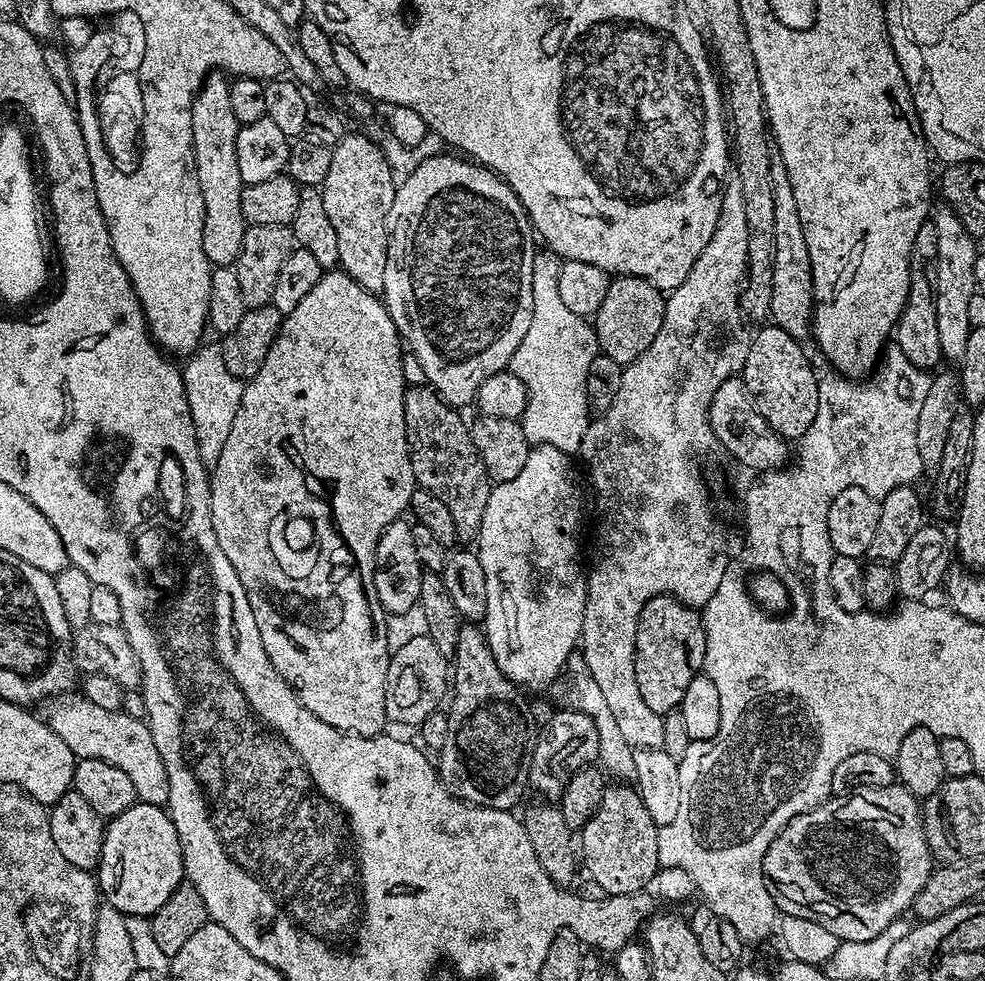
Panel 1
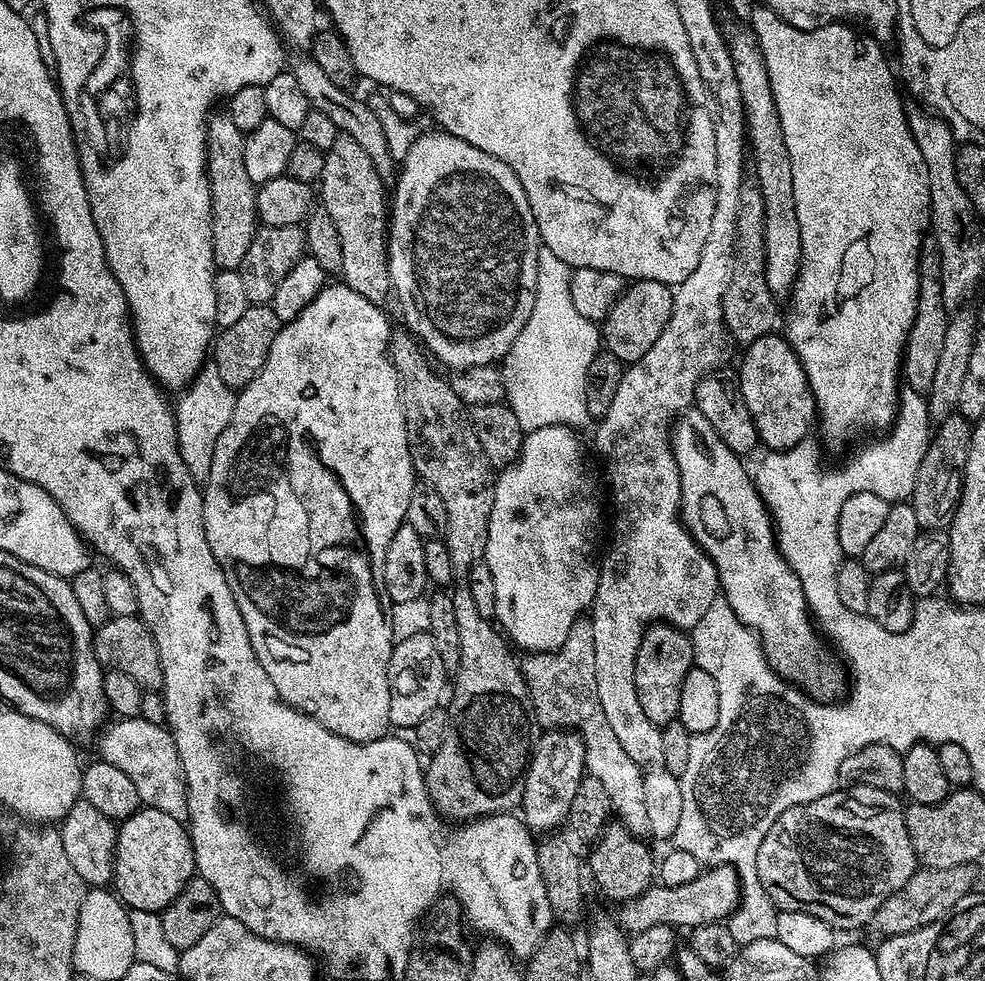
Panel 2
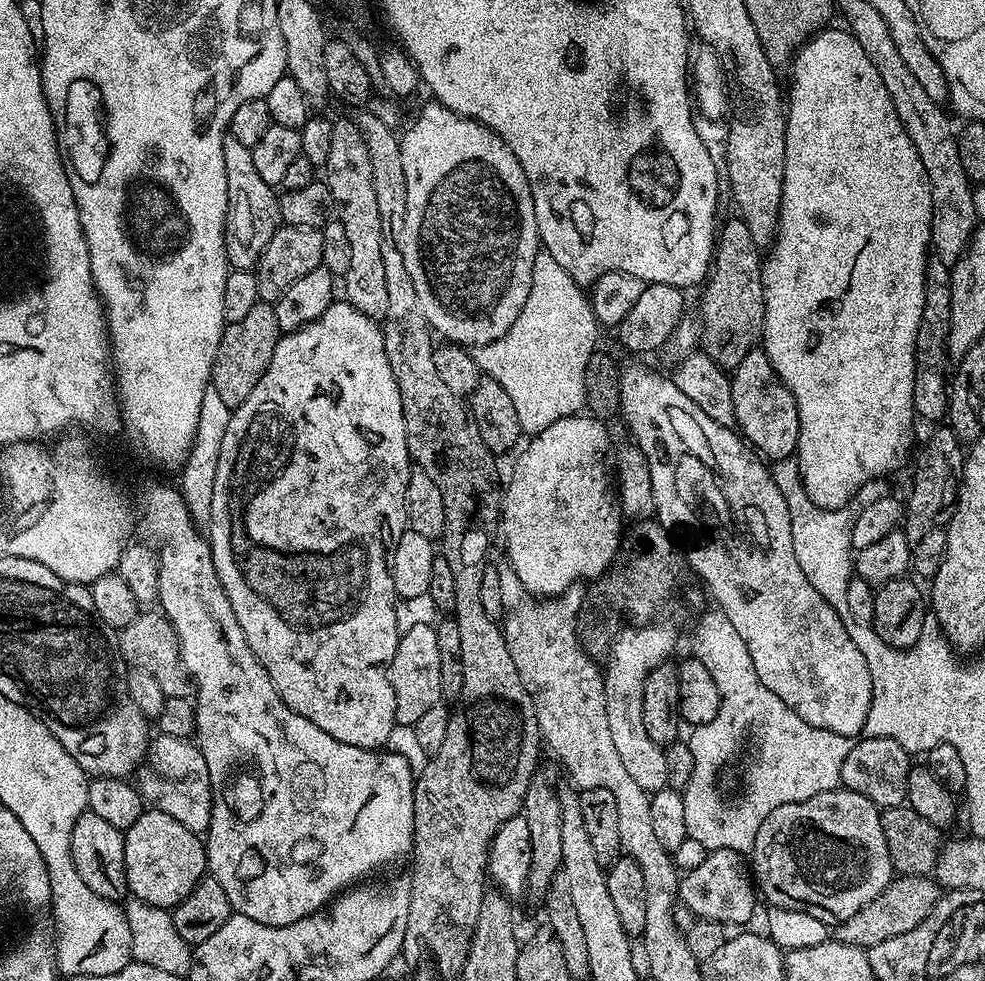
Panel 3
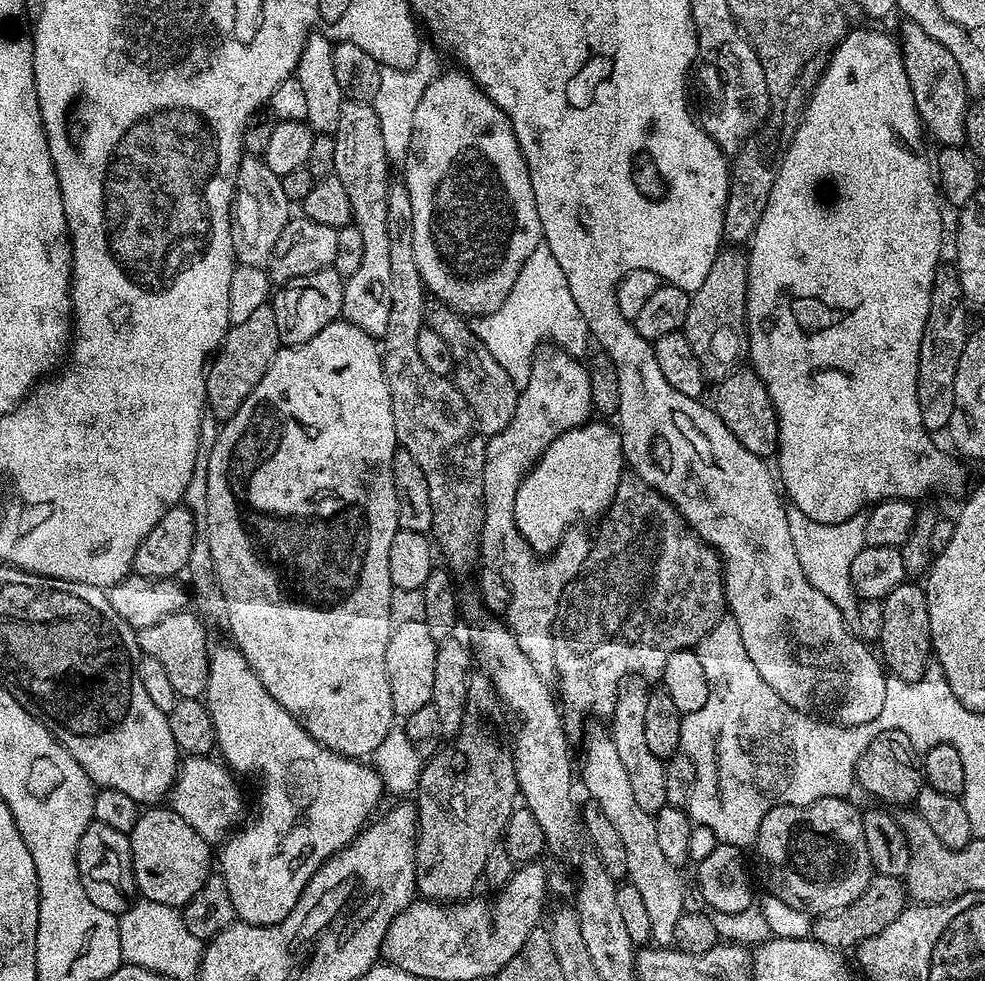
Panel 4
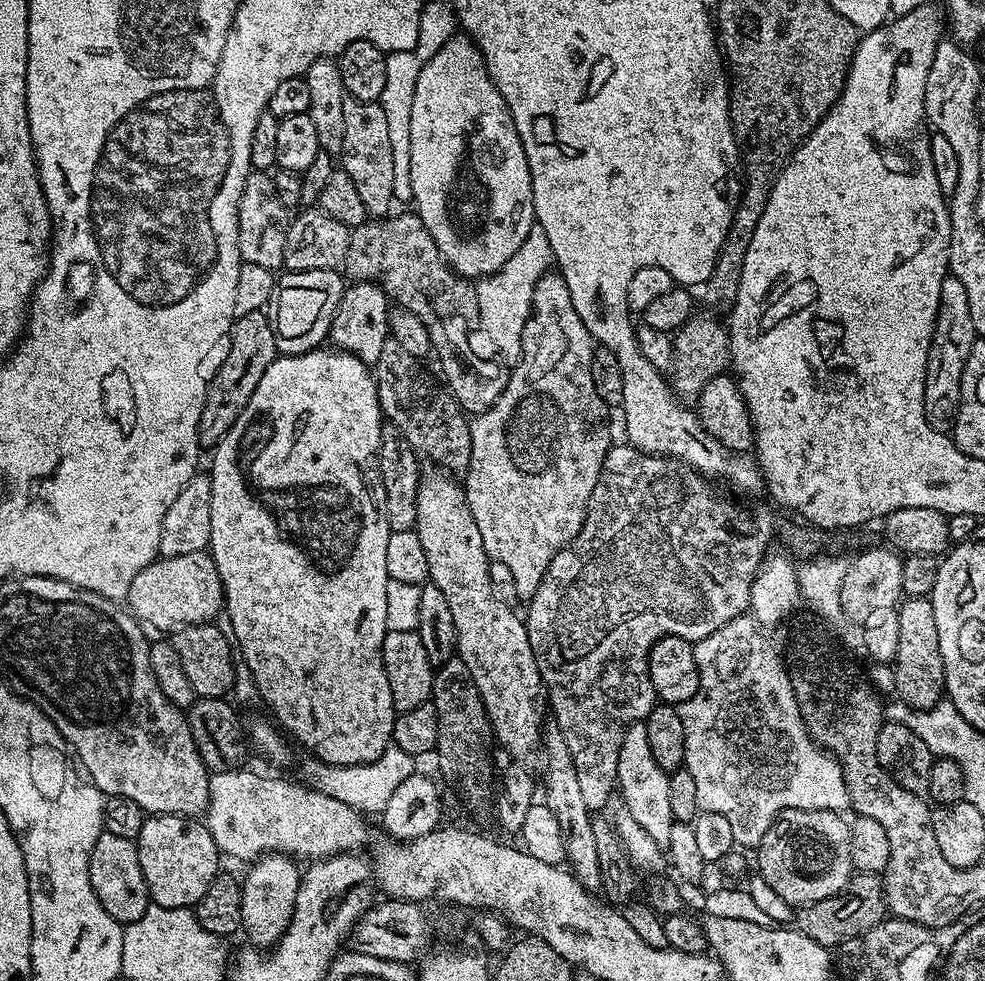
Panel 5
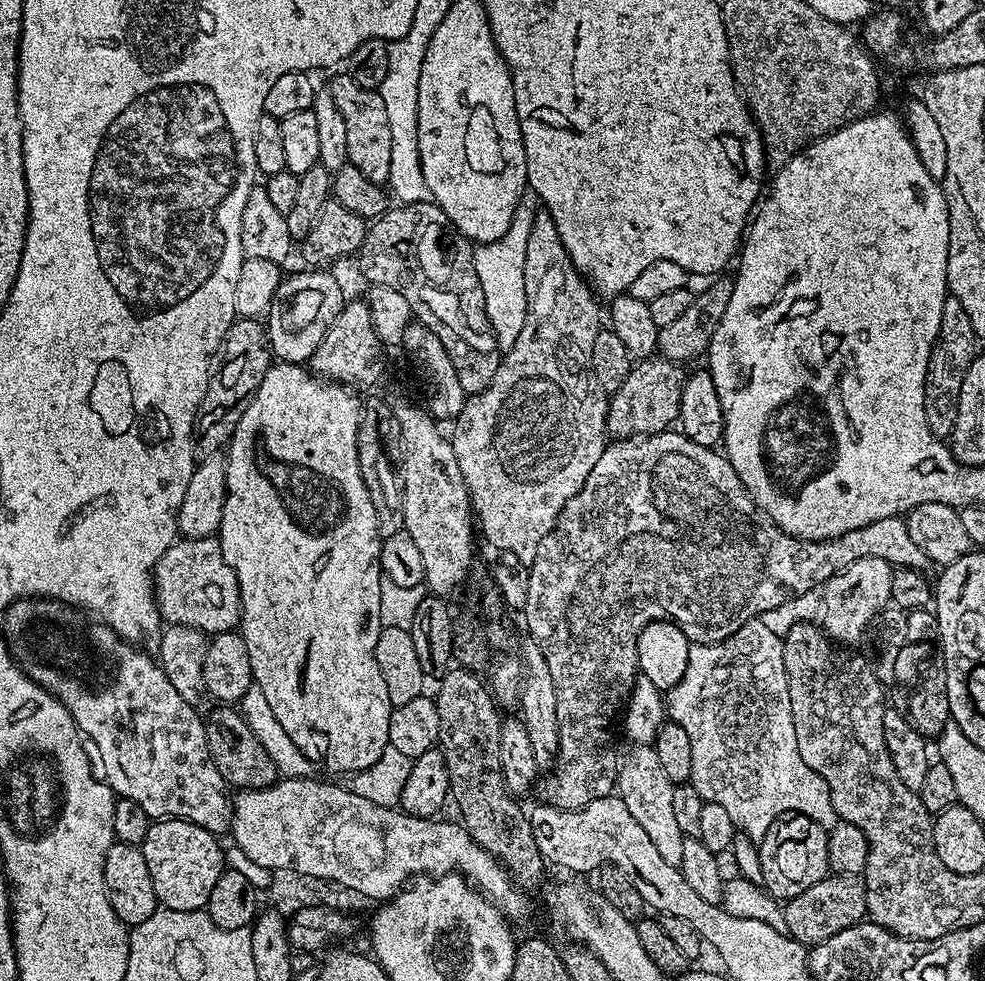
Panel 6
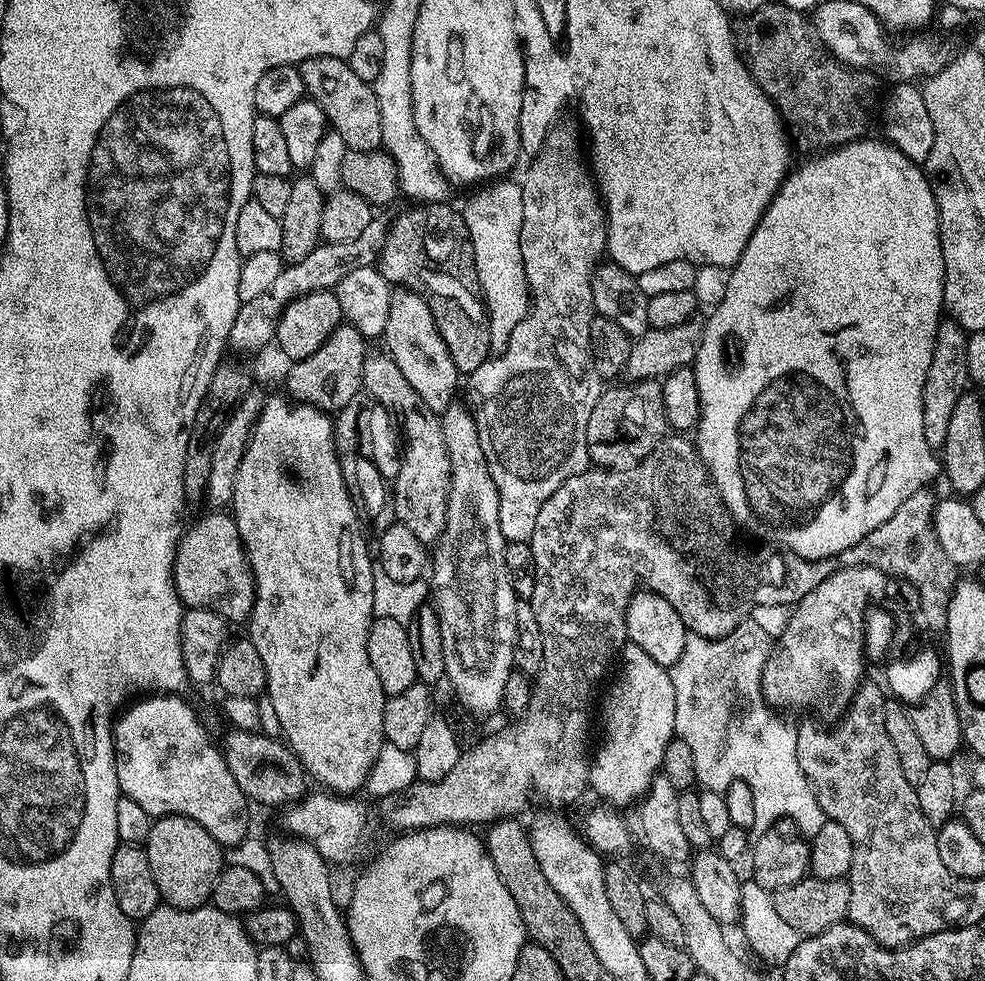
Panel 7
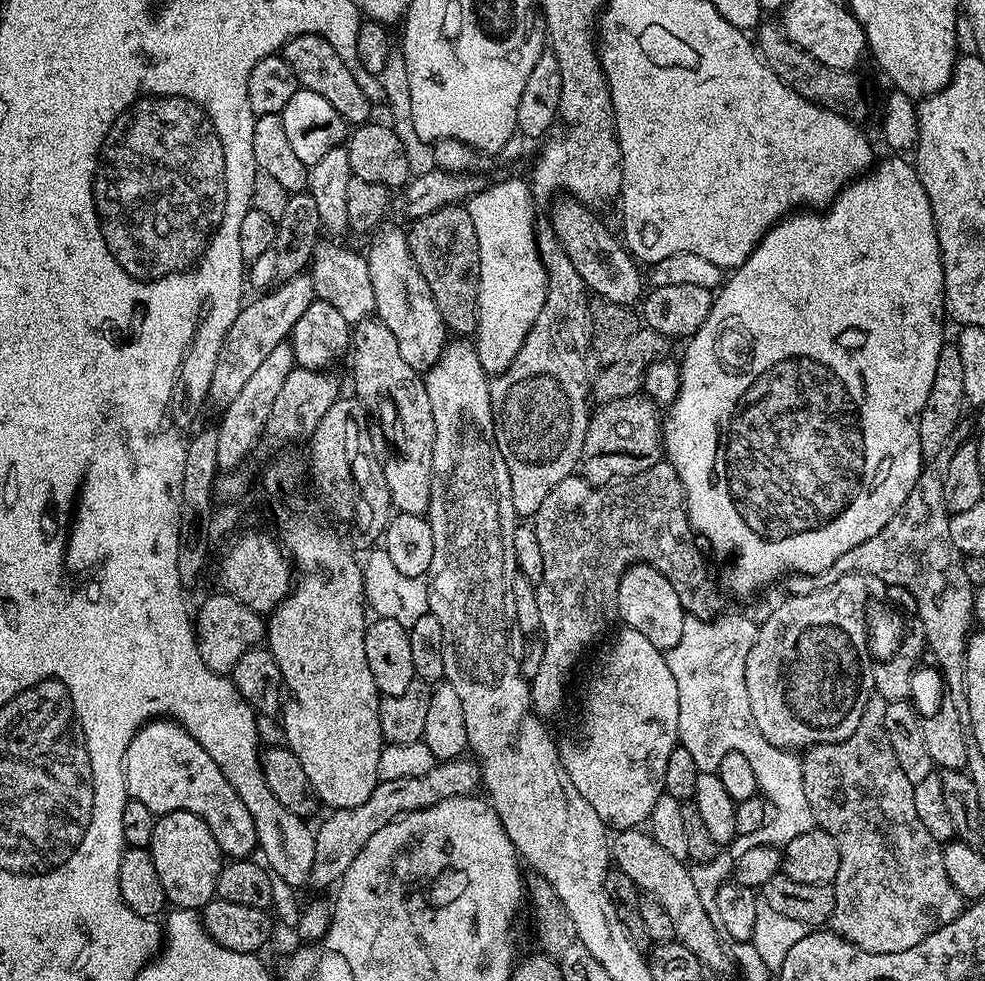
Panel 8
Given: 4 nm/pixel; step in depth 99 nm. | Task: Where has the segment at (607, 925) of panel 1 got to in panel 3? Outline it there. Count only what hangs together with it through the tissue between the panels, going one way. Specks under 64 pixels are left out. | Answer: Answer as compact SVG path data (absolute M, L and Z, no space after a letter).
M716 849L694 870L685 873L677 892L681 905L699 919L718 921L725 926L744 926L756 910L758 894L747 859L732 849Z

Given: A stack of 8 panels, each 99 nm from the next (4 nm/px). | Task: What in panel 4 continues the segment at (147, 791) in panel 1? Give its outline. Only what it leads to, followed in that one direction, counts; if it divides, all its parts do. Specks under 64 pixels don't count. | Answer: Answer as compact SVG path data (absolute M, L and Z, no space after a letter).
M211 755L188 756L181 763L176 780L172 783L170 807L189 826L194 826L194 830L202 834L202 838L209 846L216 846L228 839L245 816L244 796L236 785L237 777L219 759L212 759Z

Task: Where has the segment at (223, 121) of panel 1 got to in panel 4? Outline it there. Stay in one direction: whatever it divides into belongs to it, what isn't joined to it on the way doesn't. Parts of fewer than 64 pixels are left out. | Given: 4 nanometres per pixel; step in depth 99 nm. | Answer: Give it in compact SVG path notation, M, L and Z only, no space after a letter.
M259 156L240 157L232 195L232 249L237 261L250 266L267 265L274 246L290 219L290 201L282 191L280 176Z

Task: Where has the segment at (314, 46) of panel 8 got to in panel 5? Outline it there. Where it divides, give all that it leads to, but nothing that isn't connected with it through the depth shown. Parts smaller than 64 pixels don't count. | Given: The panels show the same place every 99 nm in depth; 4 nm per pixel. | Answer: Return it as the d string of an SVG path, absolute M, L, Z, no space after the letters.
M351 98L345 99L342 114L346 114L346 131L342 137L342 150L338 157L339 167L354 182L369 217L384 218L389 215L388 207L394 204L394 154L390 151L390 129L386 126L386 114L379 102L362 102Z

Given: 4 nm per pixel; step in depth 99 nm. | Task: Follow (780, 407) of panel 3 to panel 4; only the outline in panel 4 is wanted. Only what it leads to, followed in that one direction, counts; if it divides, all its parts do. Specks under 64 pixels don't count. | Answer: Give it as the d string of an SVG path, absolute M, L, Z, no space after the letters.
M741 366L731 372L726 379L715 385L716 404L714 410L726 422L726 430L750 450L750 454L761 458L772 458L776 454L778 442L778 422L776 408L772 405L772 395L768 386L751 366Z

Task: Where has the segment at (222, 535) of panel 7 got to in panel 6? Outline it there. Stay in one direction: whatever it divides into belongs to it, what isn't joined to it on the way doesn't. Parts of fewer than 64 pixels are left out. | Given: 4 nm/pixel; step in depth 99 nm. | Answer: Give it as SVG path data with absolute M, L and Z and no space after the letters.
M203 536L197 540L177 539L158 558L154 569L154 591L161 617L168 624L199 628L205 634L230 632L240 626L238 578L222 556L219 539Z

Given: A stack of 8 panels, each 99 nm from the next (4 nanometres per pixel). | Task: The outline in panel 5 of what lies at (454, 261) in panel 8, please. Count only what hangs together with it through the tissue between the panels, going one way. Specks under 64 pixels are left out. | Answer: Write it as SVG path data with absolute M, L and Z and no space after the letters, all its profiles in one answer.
M389 215L387 218L372 218L362 226L351 229L348 234L346 246L346 258L342 265L342 272L349 281L359 282L371 280L380 285L393 301L396 300L401 309L413 312L426 326L426 330L432 336L435 351L444 352L440 356L440 368L444 371L443 383L446 385L452 397L460 404L465 413L479 414L490 410L494 402L502 394L502 390L508 381L508 372L505 365L499 359L487 360L476 353L476 344L472 341L472 332L481 331L480 315L478 314L478 298L476 289L471 279L459 276L452 271L452 267L444 261L434 238L426 230L426 226L419 216Z

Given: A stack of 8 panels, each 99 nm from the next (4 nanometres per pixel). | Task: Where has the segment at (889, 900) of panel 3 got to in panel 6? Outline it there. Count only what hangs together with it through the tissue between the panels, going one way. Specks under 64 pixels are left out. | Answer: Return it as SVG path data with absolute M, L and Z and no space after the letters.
M830 874L822 882L814 882L810 890L802 890L802 894L787 900L783 910L787 935L799 944L811 946L818 942L826 942L826 938L834 938L838 930L846 930L861 923L865 919L868 907L864 885L856 876Z

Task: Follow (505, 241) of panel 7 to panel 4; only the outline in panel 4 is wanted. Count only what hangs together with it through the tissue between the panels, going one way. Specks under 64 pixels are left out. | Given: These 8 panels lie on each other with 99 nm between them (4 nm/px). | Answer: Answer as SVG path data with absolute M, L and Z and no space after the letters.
M543 242L530 258L526 258L522 270L518 270L518 278L514 278L514 286L510 286L506 302L502 302L498 310L479 317L474 330L483 351L494 354L494 362L506 370L516 386L522 386L530 378L532 361L536 359L544 339L553 340L557 349L577 358L583 357L590 345L586 318L582 318L578 306L574 306L574 294L570 294L566 274L562 274L558 258L550 254L550 246Z

